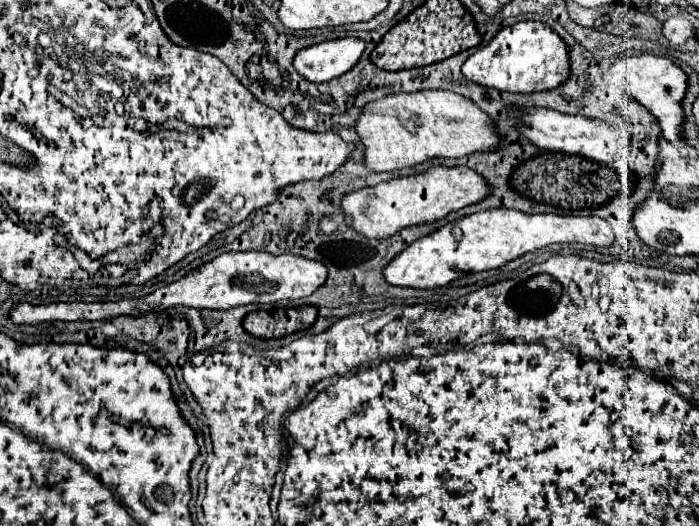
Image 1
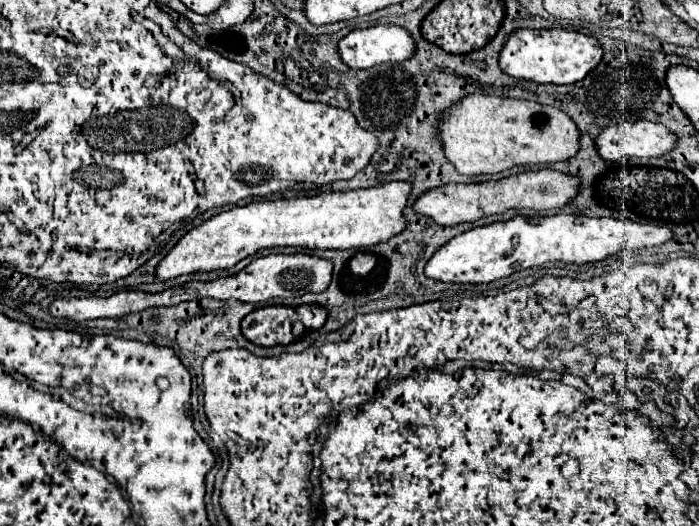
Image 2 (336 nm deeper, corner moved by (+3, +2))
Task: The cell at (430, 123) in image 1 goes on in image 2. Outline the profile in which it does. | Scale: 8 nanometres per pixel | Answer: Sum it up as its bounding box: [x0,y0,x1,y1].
[438,94,580,176]

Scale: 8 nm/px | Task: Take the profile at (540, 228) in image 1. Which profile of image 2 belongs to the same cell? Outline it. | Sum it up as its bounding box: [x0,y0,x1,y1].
[424,214,672,282]

